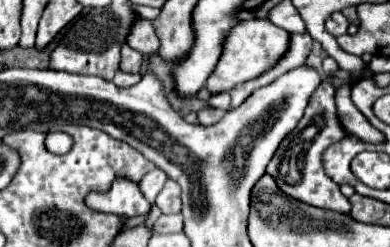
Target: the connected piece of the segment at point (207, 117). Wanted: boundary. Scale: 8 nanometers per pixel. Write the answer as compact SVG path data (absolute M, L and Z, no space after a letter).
M209 108L209 110L201 110L197 116L199 116L199 124L203 126L211 126L211 124L217 124L227 112L223 110L217 110L217 108Z

